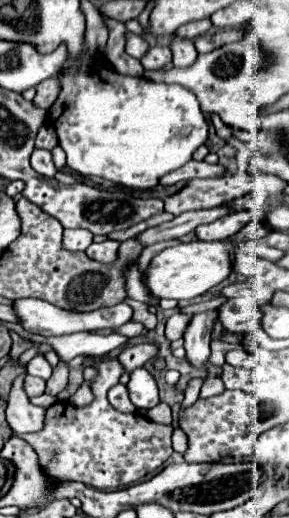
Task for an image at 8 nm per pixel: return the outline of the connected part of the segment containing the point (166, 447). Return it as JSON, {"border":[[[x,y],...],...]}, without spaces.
{"border":[[[116,359],[98,361],[94,365],[98,377],[92,381],[96,399],[92,405],[80,409],[70,403],[54,403],[46,409],[46,425],[40,433],[22,435],[38,453],[40,465],[56,481],[78,479],[84,485],[112,491],[136,483],[146,473],[162,467],[172,455],[172,427],[154,423],[142,415],[124,415],[108,403],[108,389],[120,379],[120,363]]]}

